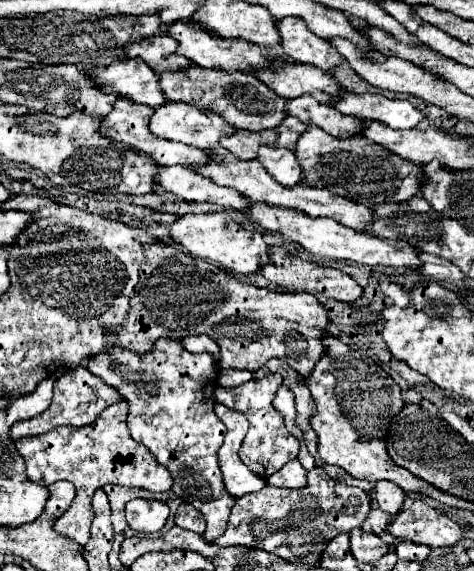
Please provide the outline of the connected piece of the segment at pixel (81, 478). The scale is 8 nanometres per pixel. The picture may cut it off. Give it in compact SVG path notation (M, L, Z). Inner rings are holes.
M122 400L104 410L104 414L100 414L92 426L84 426L84 430L68 430L68 426L62 426L36 438L16 440L16 448L26 460L26 472L32 482L50 486L58 480L70 480L76 486L74 502L66 510L66 516L56 520L54 528L56 532L76 540L80 546L86 546L90 540L90 524L94 518L92 496L98 488L106 484L136 486L150 492L166 492L172 488L170 472L160 466L144 446L132 440L126 416L128 404Z

